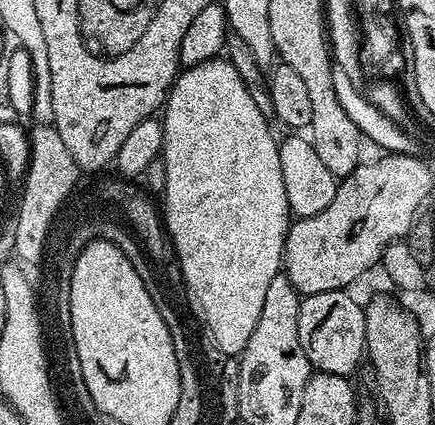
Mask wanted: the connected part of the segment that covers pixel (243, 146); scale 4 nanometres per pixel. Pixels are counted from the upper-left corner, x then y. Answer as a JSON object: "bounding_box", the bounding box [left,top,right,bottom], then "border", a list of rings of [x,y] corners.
{"bounding_box":[160,57,292,357],"border":[[[226,57],[209,59],[195,67],[185,68],[174,80],[164,104],[164,114],[161,116],[162,124],[162,153],[166,185],[161,188],[160,210],[166,225],[166,232],[174,242],[174,252],[182,267],[183,281],[189,302],[199,311],[198,319],[206,326],[208,334],[214,338],[214,343],[223,351],[226,357],[241,356],[248,345],[248,337],[252,337],[252,329],[256,329],[256,321],[260,321],[260,309],[264,309],[264,296],[272,277],[276,277],[284,267],[286,254],[286,234],[290,231],[292,216],[288,205],[288,193],[284,193],[284,173],[280,173],[280,153],[278,152],[279,140],[274,139],[270,127],[266,124],[268,115],[257,108],[252,99],[252,93],[241,79],[240,73]]]}

